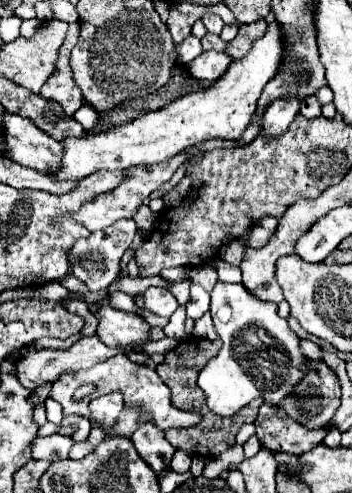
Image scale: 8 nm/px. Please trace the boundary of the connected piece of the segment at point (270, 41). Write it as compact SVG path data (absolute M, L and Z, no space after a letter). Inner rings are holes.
M272 22L266 34L254 42L254 48L242 58L232 62L228 72L214 82L214 86L206 90L198 90L186 94L166 108L148 112L120 128L102 132L98 136L82 136L68 138L62 142L62 170L54 174L58 180L82 180L98 170L126 170L138 164L156 164L176 156L178 152L210 140L210 138L228 138L240 140L246 126L250 124L250 116L256 110L262 88L268 80L272 80L278 72L278 66L284 58L284 42L282 30L276 22Z

